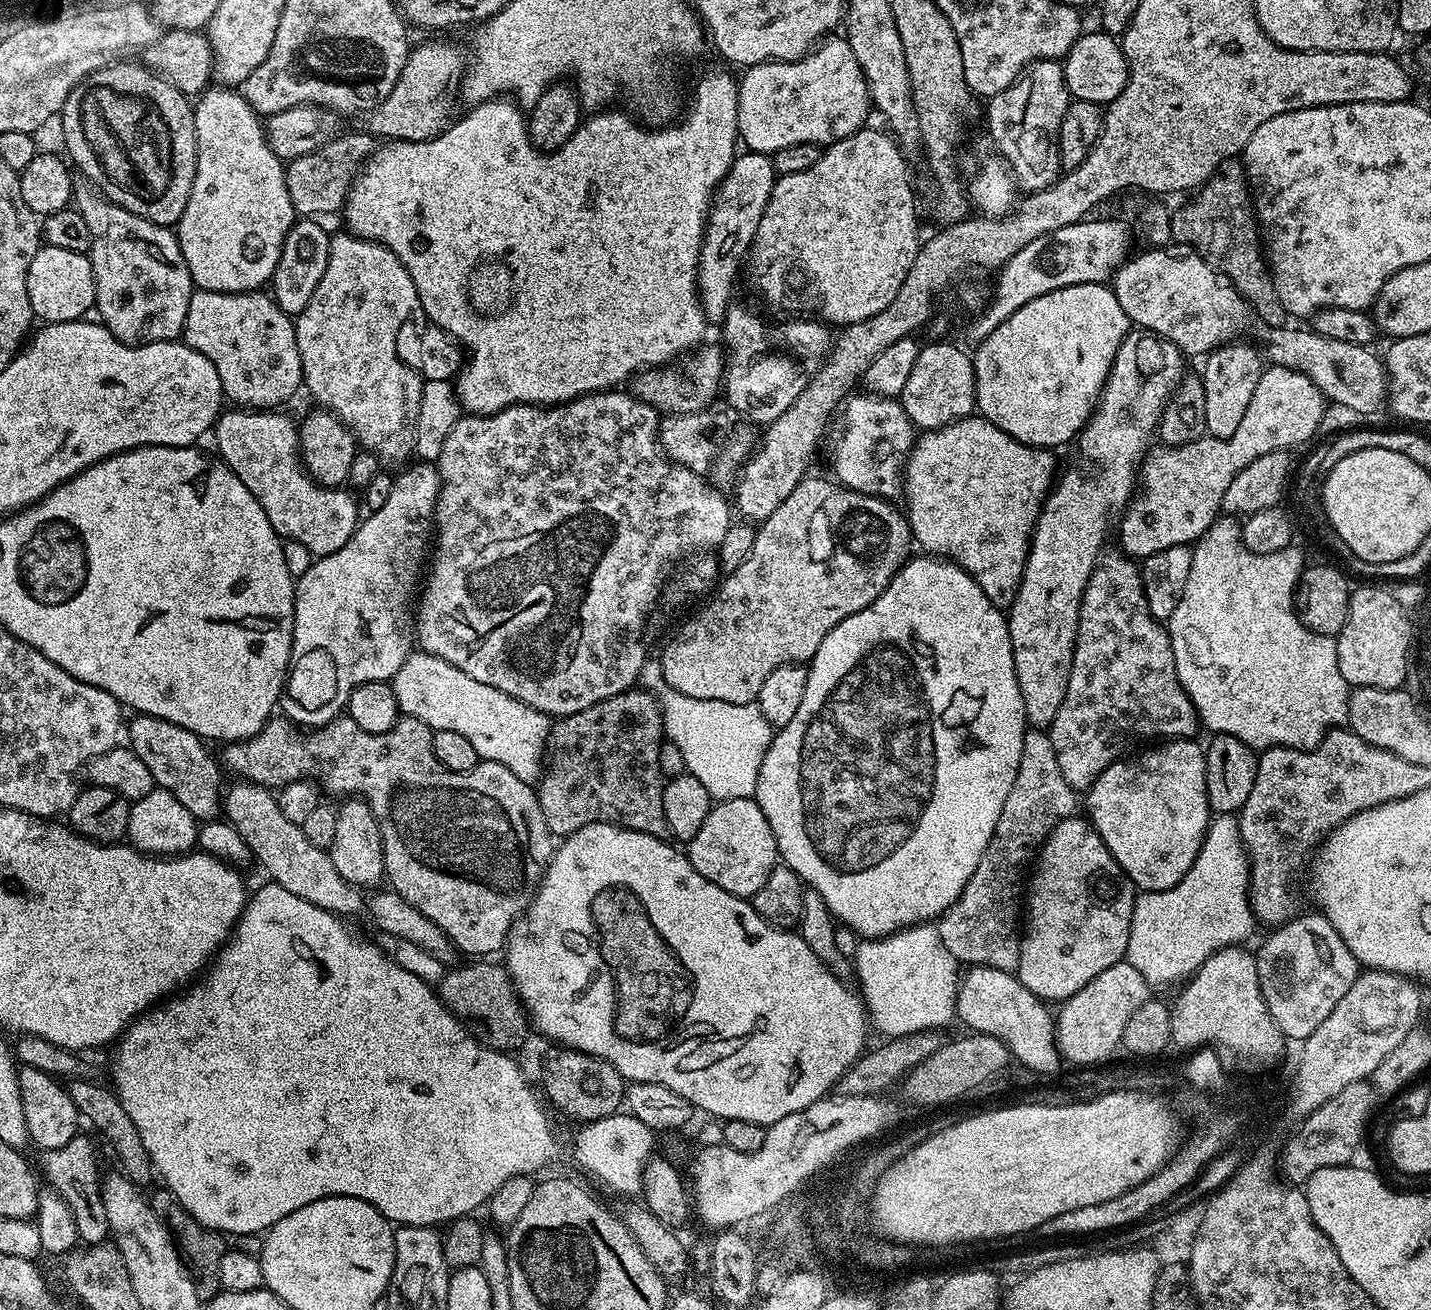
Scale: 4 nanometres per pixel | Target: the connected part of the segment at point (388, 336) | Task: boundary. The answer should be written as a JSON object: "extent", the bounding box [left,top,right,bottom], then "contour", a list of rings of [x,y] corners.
{"extent":[294,235,424,466],"contour":[[[343,235],[331,237],[326,274],[322,274],[314,298],[306,302],[306,310],[294,320],[298,354],[304,371],[302,384],[319,407],[327,408],[348,427],[363,451],[373,452],[385,465],[404,466],[413,459],[416,451],[416,423],[424,380],[406,366],[402,358],[398,358],[396,339],[400,327],[420,312],[418,290],[414,278],[406,274],[406,266],[398,262],[389,248],[360,236]]]}

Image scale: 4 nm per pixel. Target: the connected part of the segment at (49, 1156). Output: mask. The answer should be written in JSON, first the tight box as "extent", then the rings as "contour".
{"extent":[39,1134,110,1245],"contour":[[[78,1134],[73,1140],[71,1140],[70,1142],[66,1142],[66,1146],[62,1146],[61,1148],[49,1148],[41,1156],[44,1157],[42,1157],[40,1160],[41,1169],[39,1168],[39,1171],[42,1173],[42,1176],[42,1171],[44,1171],[44,1176],[46,1179],[48,1179],[47,1187],[51,1189],[51,1191],[57,1192],[57,1194],[60,1195],[60,1197],[62,1197],[62,1199],[64,1199],[64,1201],[66,1202],[66,1206],[68,1206],[72,1211],[74,1222],[76,1223],[77,1237],[79,1237],[79,1239],[83,1241],[85,1245],[105,1243],[105,1241],[109,1239],[110,1233],[108,1230],[108,1223],[106,1222],[106,1208],[102,1206],[102,1194],[100,1193],[100,1181],[102,1179],[102,1171],[100,1172],[100,1160],[98,1157],[96,1157],[96,1148],[94,1145],[92,1145],[91,1138],[88,1136],[84,1136],[84,1134]]]}

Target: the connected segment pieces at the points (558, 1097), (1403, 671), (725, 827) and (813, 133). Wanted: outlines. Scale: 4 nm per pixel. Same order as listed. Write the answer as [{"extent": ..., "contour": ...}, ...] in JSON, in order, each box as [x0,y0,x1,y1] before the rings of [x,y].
[{"extent":[540,1046,626,1122],"contour":[[[552,1046],[540,1064],[540,1080],[544,1083],[547,1103],[579,1122],[615,1116],[625,1103],[626,1081],[620,1072],[610,1062],[573,1048]]]},{"extent":[1335,588,1410,688],"contour":[[[1360,588],[1348,598],[1348,617],[1339,636],[1335,637],[1338,650],[1338,670],[1350,686],[1358,688],[1400,688],[1403,680],[1410,676],[1405,647],[1408,642],[1408,628],[1405,628],[1404,613],[1395,595],[1384,588]]]},{"extent":[686,798,778,898],"contour":[[[752,798],[713,803],[710,814],[706,814],[706,822],[702,822],[702,830],[687,841],[686,855],[702,878],[714,882],[714,886],[722,886],[722,890],[730,894],[745,898],[762,890],[766,878],[770,878],[778,864],[776,839],[770,830],[770,822],[766,822],[766,814],[762,814]]]},{"extent":[738,38,872,154],"contour":[[[836,38],[825,39],[819,47],[809,52],[808,55],[803,56],[800,60],[770,60],[766,64],[753,64],[743,69],[744,77],[741,75],[738,80],[740,86],[740,93],[738,94],[738,136],[747,151],[774,154],[786,146],[794,146],[795,144],[819,144],[827,146],[838,142],[842,138],[846,138],[850,134],[859,132],[861,128],[869,123],[868,112],[870,113],[872,108],[872,97],[868,95],[868,83],[858,66],[858,58],[854,58],[847,39],[832,39]]]}]

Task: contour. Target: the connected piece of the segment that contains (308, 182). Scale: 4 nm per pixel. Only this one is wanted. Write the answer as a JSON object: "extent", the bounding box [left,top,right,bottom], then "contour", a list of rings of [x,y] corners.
{"extent":[284,130,377,218],"contour":[[[367,130],[348,132],[345,136],[343,134],[333,136],[318,150],[302,154],[302,158],[287,161],[284,181],[297,217],[325,218],[324,216],[330,215],[331,212],[339,213],[343,209],[348,191],[352,189],[356,173],[377,147],[377,137],[371,132]]]}

